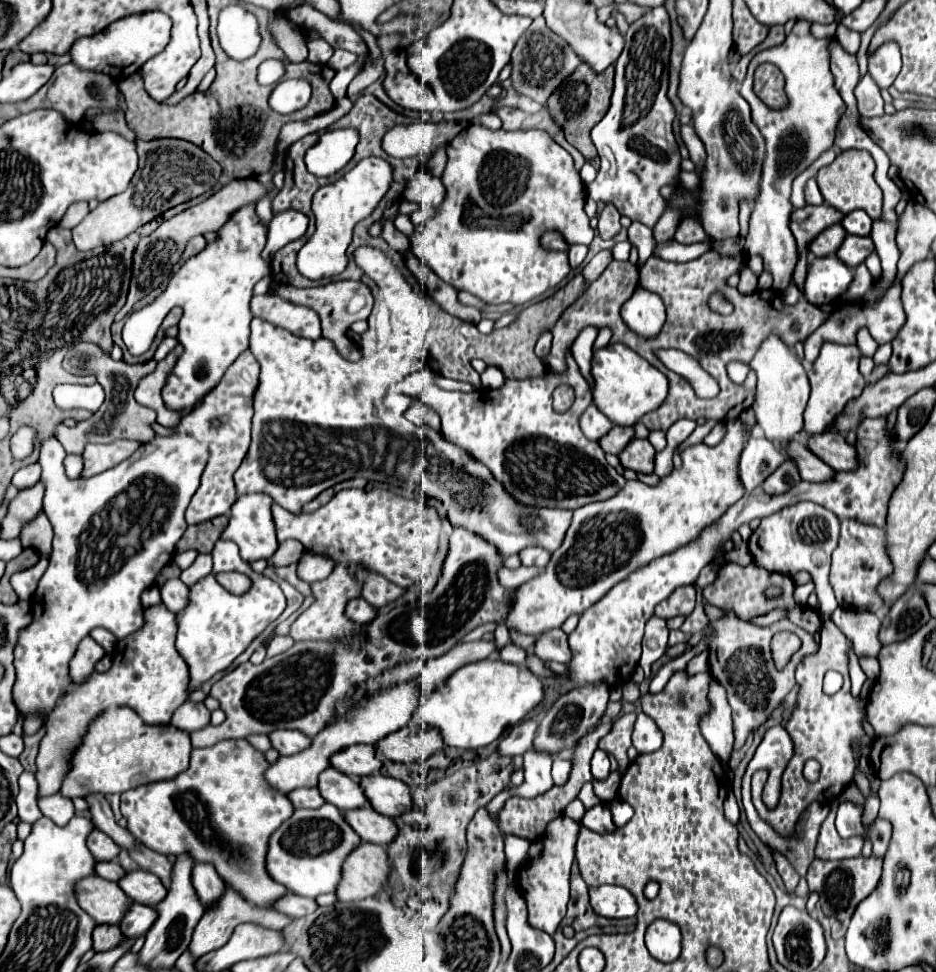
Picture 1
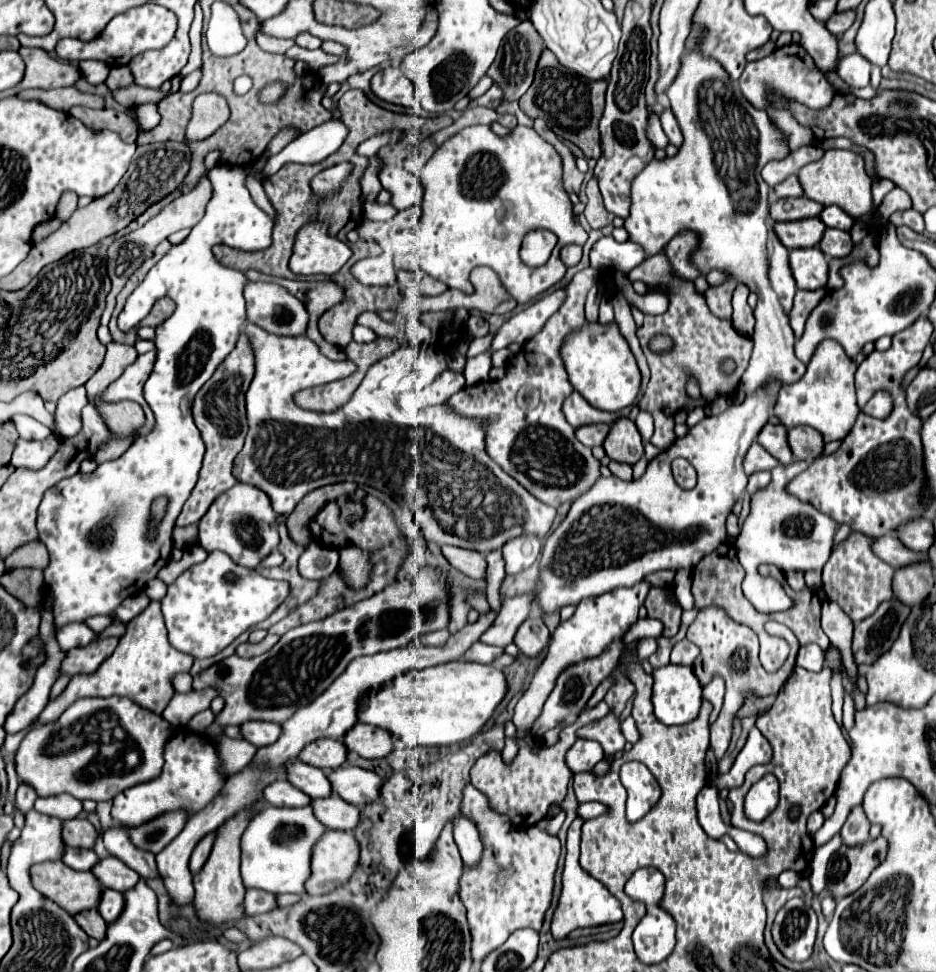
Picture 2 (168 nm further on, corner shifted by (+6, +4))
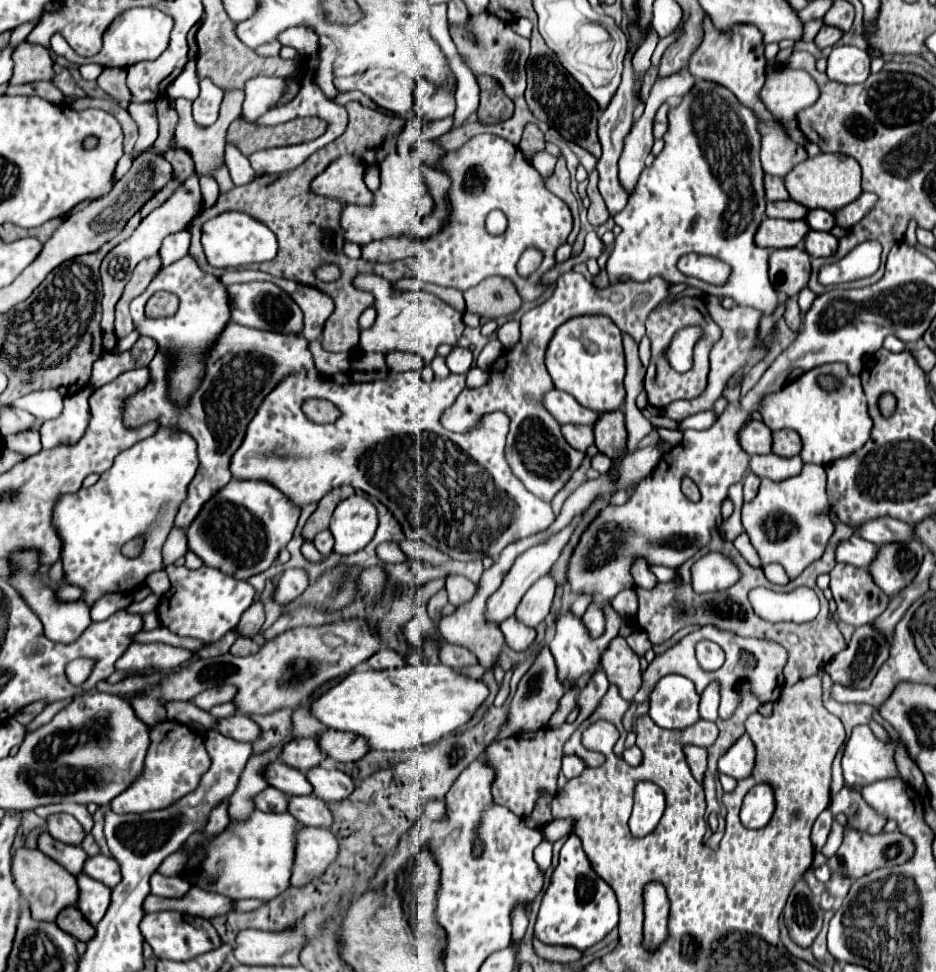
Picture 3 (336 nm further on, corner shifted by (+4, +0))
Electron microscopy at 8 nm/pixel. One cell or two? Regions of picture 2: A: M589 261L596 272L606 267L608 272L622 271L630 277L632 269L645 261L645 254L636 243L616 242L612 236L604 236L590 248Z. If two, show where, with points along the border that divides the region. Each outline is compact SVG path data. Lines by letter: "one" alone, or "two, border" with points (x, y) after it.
A: one

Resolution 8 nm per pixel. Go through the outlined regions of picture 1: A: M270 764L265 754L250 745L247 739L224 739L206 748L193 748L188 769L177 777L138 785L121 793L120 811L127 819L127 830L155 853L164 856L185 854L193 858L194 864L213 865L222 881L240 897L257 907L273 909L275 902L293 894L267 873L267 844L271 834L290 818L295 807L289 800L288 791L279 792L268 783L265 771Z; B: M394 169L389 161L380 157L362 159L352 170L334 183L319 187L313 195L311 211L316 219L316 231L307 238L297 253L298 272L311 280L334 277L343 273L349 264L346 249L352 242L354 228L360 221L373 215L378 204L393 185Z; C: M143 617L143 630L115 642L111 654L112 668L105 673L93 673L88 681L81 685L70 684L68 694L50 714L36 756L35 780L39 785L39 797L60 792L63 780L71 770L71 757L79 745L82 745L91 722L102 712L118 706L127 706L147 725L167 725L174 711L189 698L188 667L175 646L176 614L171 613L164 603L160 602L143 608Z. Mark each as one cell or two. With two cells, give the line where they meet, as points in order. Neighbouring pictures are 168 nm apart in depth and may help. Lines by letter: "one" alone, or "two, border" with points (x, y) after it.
A: one
B: one
C: one

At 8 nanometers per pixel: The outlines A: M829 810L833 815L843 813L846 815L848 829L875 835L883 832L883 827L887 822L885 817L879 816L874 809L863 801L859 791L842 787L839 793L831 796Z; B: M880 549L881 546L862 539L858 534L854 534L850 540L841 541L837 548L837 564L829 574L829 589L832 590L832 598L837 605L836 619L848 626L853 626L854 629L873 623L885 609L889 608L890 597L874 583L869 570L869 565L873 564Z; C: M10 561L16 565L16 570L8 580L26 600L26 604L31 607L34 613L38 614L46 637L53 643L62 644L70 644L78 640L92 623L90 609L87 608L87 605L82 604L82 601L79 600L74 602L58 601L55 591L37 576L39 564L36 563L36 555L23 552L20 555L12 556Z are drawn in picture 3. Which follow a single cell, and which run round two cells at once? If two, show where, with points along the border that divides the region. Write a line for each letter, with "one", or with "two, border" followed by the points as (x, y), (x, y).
A: one
B: two, border (837, 563), (848, 562), (868, 568)
C: one

